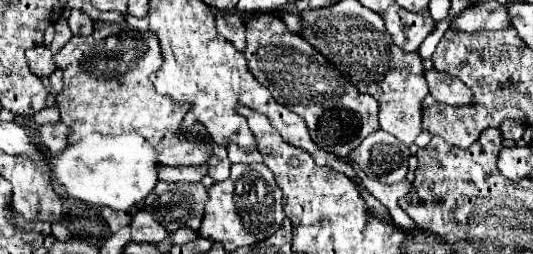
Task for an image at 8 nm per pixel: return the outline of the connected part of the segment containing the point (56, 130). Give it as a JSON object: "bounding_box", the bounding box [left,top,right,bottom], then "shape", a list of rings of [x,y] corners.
{"bounding_box":[37,122,69,152],"shape":[[[63,122],[41,124],[41,126],[37,126],[37,142],[43,144],[47,150],[57,152],[67,146],[67,140],[65,140],[67,132],[69,132],[69,128]]]}

